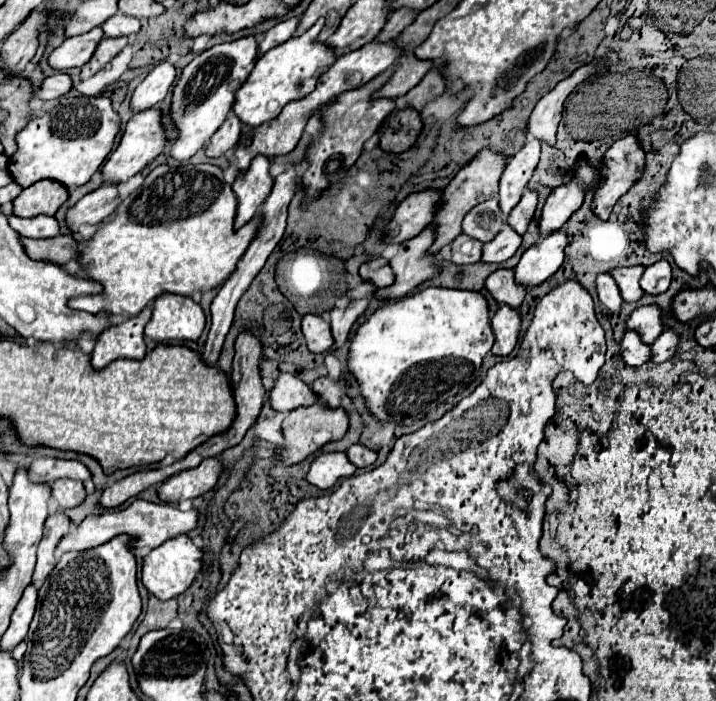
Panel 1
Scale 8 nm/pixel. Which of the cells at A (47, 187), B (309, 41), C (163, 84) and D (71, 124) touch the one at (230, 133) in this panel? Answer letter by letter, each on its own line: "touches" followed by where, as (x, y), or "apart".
A: apart
B: touches (238, 117)
C: apart
D: apart

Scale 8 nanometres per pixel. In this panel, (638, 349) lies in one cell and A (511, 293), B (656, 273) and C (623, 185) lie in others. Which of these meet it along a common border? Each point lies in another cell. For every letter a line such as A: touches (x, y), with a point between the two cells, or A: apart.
A: apart
B: apart
C: apart

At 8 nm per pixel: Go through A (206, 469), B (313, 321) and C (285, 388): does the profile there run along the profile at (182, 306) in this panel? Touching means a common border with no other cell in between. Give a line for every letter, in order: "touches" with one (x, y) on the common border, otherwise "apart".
A: apart
B: apart
C: apart

